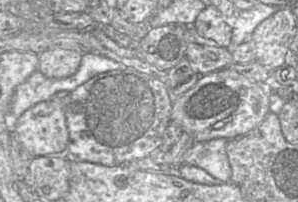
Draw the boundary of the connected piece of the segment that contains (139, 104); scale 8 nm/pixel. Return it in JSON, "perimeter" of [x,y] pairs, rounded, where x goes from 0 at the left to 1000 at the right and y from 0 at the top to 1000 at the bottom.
{"perimeter":[[[419,332],[326,366],[262,426],[211,540],[232,653],[221,772],[389,822],[534,738],[574,599],[577,495],[550,406]]]}

